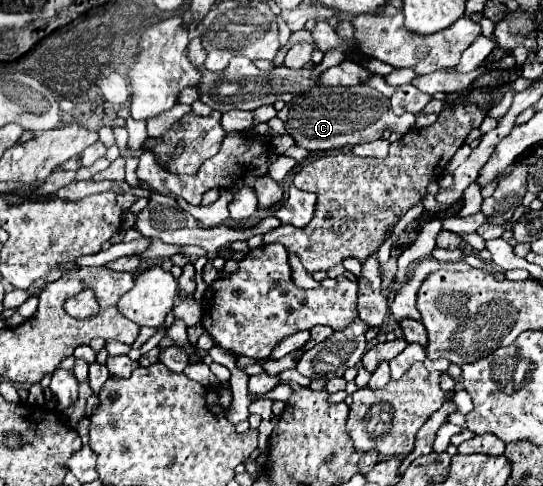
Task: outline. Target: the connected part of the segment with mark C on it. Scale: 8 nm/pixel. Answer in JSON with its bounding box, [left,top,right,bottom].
[278,87,415,151]

